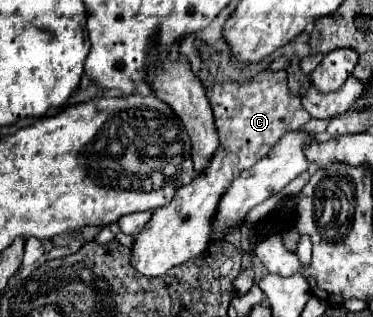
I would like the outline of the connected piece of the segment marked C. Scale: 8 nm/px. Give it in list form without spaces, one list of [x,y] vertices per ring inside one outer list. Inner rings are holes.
[[[265,70],[247,82],[215,82],[209,94],[209,104],[215,116],[219,148],[207,168],[199,172],[189,186],[177,188],[177,196],[173,196],[165,208],[153,210],[149,224],[135,236],[131,264],[137,272],[145,276],[161,276],[175,264],[199,256],[211,244],[209,232],[213,232],[213,212],[217,212],[217,200],[225,194],[229,182],[261,160],[285,132],[299,130],[311,120],[309,112],[301,106],[301,98],[289,92],[287,78],[285,70]]]

